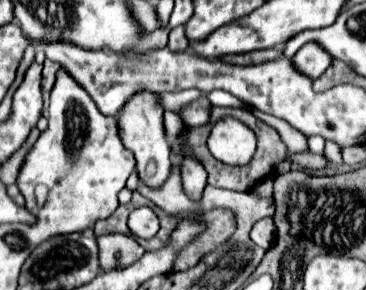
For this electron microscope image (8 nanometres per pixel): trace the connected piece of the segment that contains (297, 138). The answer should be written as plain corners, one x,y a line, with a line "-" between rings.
244,102
244,106
246,106
246,110
250,110
256,118
260,118
262,122
274,126
274,128
280,132
280,136
282,136
282,140
286,142
290,154
296,154
296,152
304,152
304,150
308,150
306,136
304,136
302,132
298,132
296,128
292,128
288,122
284,122
284,120
280,120
280,118
276,118
276,116
264,114
264,112
260,112
258,108
254,108
252,104
246,104
246,102

